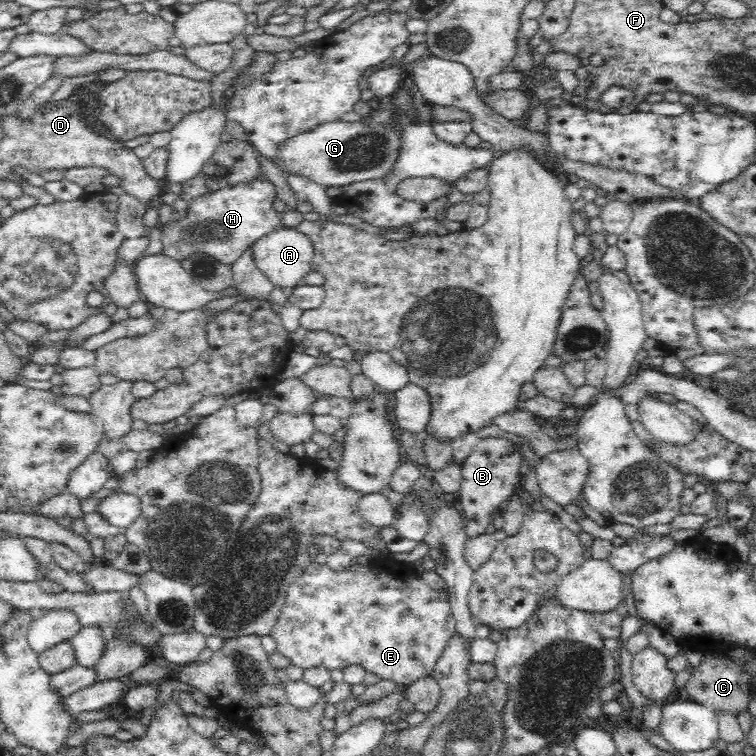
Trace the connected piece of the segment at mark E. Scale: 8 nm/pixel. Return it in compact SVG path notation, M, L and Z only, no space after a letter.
M381 555L369 565L351 565L342 573L334 573L325 565L312 563L288 588L282 612L272 631L277 652L303 670L324 667L332 671L360 664L366 672L374 672L380 679L406 687L433 673L448 640L457 633L447 591L430 589L409 564Z

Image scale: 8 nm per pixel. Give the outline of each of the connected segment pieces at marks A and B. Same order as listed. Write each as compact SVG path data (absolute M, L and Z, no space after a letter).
M285 226L278 232L270 232L264 238L258 239L251 246L255 265L260 272L268 279L273 288L281 288L287 293L300 285L300 280L311 271L313 248L301 232L294 228Z
M504 436L479 439L477 445L461 463L460 490L457 491L459 509L468 521L466 535L474 538L491 530L493 517L499 506L516 492L523 467L526 465L522 453Z

